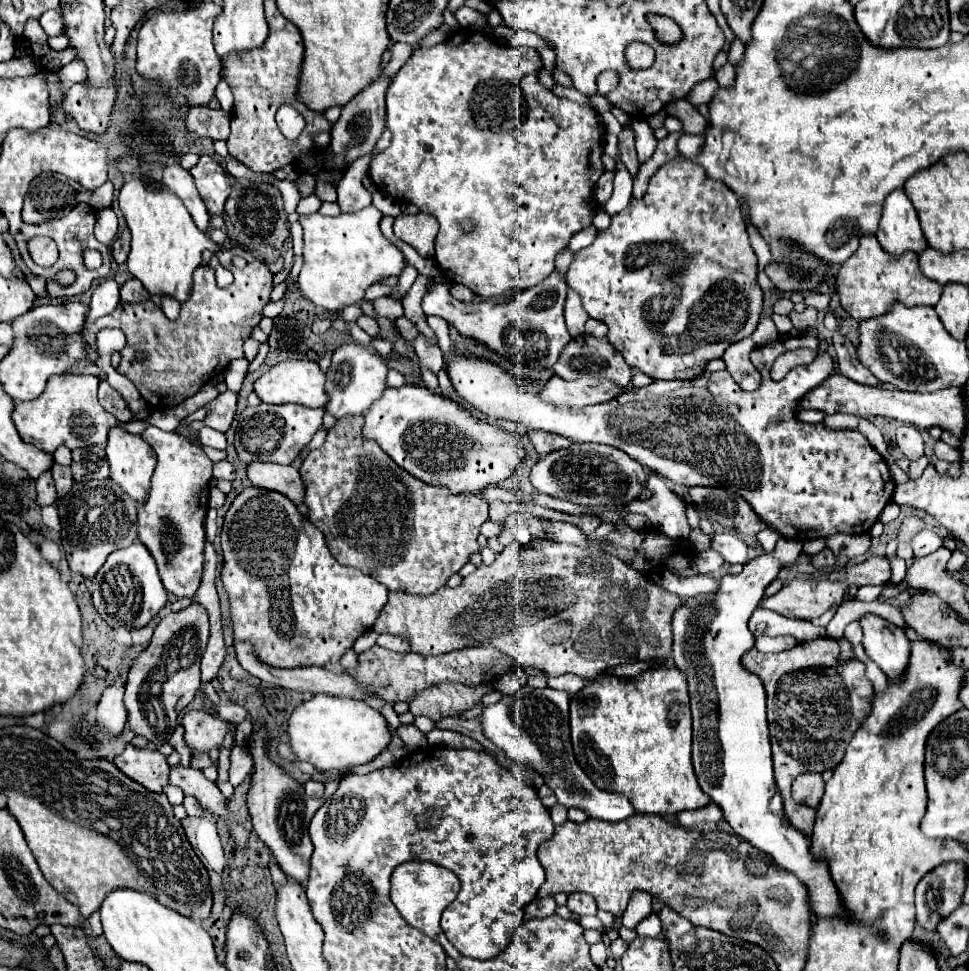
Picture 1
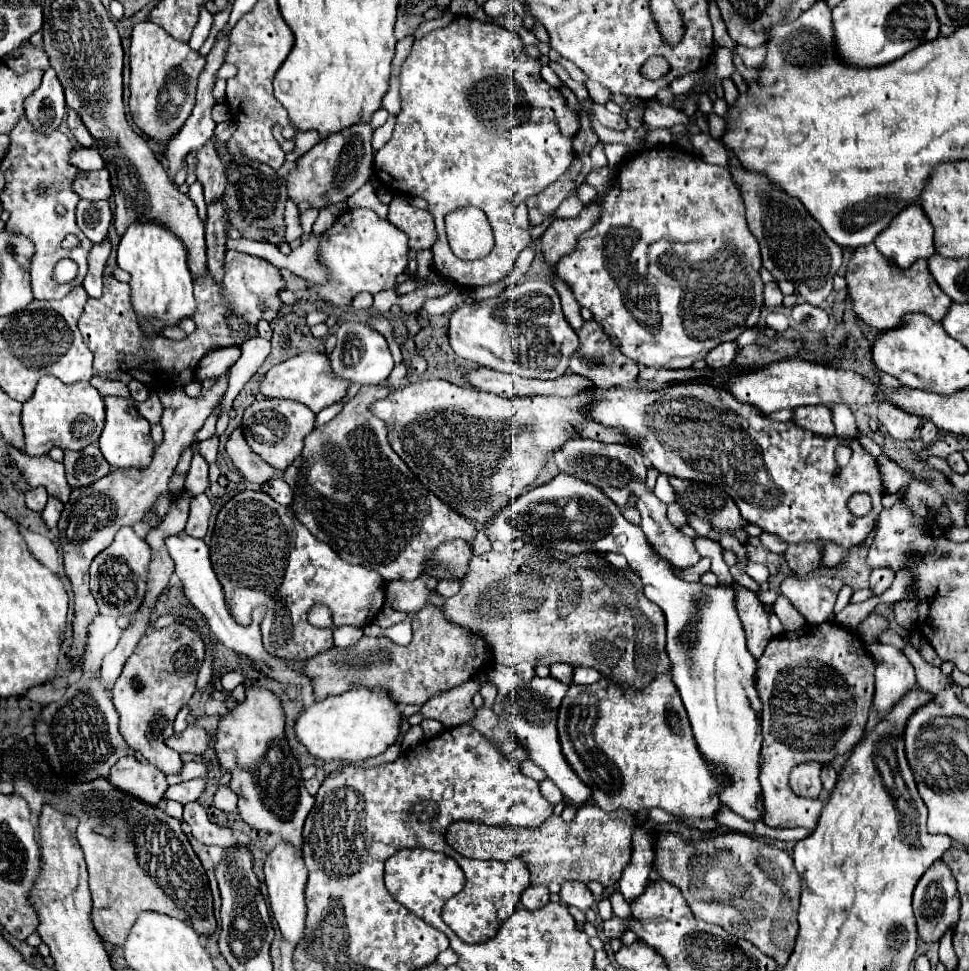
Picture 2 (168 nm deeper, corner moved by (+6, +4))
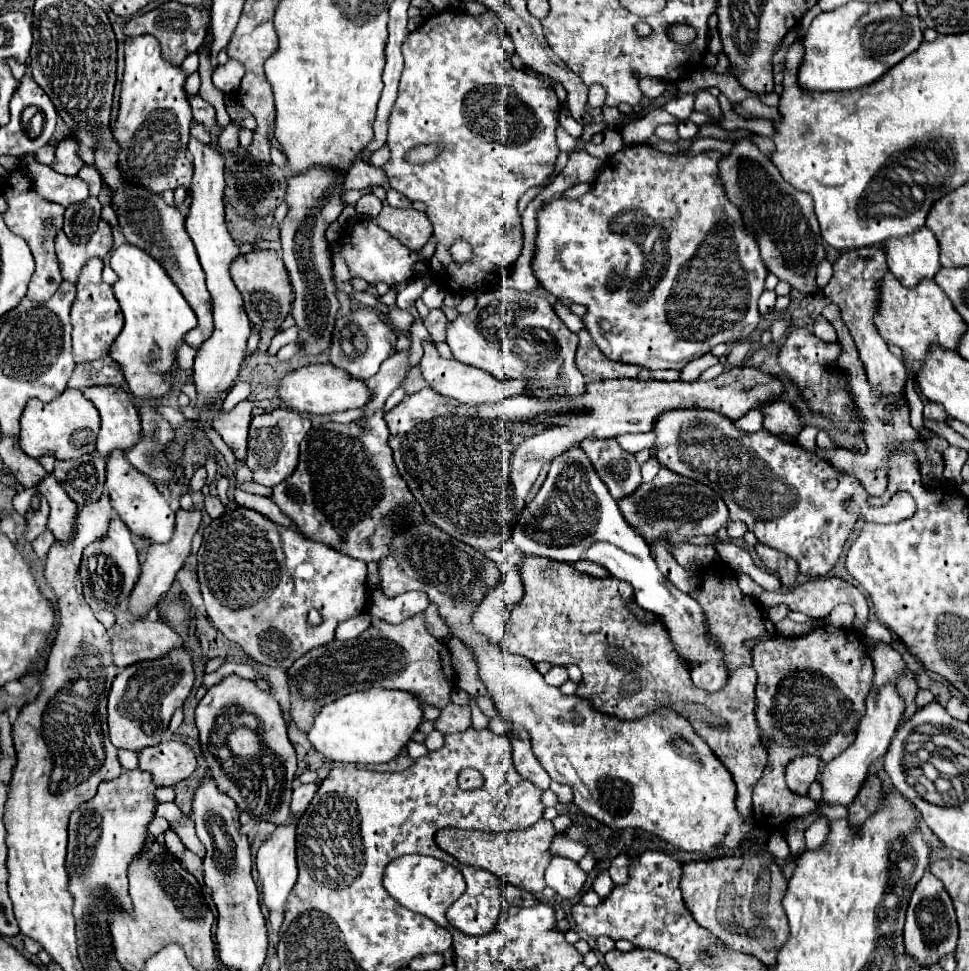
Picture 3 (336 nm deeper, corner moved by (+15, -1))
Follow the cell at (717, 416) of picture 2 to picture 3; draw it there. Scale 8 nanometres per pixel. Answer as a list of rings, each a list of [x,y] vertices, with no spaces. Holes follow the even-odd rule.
[[[670,409],[656,417],[652,431],[656,435],[652,457],[662,467],[682,477],[700,481],[720,493],[730,509],[730,521],[746,523],[760,543],[796,559],[800,573],[806,577],[826,577],[832,571],[832,567],[842,557],[844,545],[860,517],[872,523],[896,523],[914,513],[914,501],[908,493],[898,493],[884,507],[870,507],[868,493],[862,483],[852,475],[842,475],[830,461],[822,459],[814,451],[806,451],[796,443],[786,443],[766,429],[746,433],[722,413],[710,409]],[[824,479],[838,479],[836,491],[828,491],[824,487]],[[846,499],[852,501],[850,509],[844,507]]]

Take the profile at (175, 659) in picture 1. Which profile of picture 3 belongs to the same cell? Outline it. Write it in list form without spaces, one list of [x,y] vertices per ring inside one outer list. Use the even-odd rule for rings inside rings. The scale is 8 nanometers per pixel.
[[[174,647],[164,657],[140,661],[120,669],[108,695],[108,727],[112,745],[140,753],[144,747],[160,743],[162,733],[168,729],[170,717],[178,707],[182,707],[192,691],[192,685],[192,657],[184,647]]]

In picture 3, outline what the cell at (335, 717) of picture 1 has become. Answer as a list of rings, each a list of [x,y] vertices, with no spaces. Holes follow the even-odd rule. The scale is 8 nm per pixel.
[[[356,691],[324,705],[306,733],[312,747],[334,763],[386,763],[400,753],[422,721],[422,705],[406,691]]]

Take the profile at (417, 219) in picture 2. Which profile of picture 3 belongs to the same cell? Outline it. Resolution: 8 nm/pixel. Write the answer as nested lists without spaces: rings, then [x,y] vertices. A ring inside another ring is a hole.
[[[386,205],[374,221],[412,251],[420,251],[432,237],[432,225],[428,217],[412,207],[396,209]]]

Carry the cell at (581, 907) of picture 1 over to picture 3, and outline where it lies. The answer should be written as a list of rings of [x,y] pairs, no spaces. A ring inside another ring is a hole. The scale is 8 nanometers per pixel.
[[[554,857],[546,869],[546,885],[566,901],[572,901],[582,891],[584,881],[586,873],[578,867],[578,863],[564,857]]]

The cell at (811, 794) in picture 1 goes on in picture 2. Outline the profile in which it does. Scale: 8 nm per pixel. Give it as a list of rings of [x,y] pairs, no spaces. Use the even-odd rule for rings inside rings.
[[[805,762],[793,768],[791,772],[791,788],[797,796],[805,798],[819,798],[823,794],[821,784],[821,764],[819,762]]]

